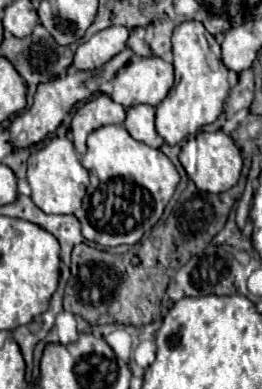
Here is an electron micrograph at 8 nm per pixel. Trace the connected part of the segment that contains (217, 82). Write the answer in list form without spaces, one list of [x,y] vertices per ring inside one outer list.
[[[190,20],[176,26],[172,36],[172,64],[176,70],[176,82],[168,96],[156,106],[156,132],[170,146],[178,144],[190,134],[196,134],[204,124],[212,124],[222,114],[222,106],[230,90],[228,70],[220,66],[220,70],[214,72],[206,62],[206,52],[210,46],[204,34],[204,26],[200,22]]]

